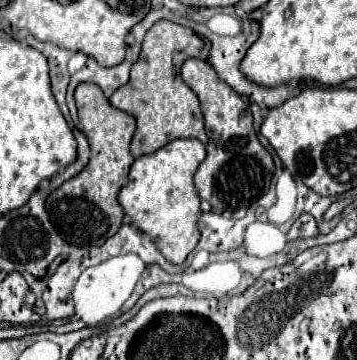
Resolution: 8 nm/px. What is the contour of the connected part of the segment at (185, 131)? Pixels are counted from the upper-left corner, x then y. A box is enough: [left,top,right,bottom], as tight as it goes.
[111,21,211,157]

